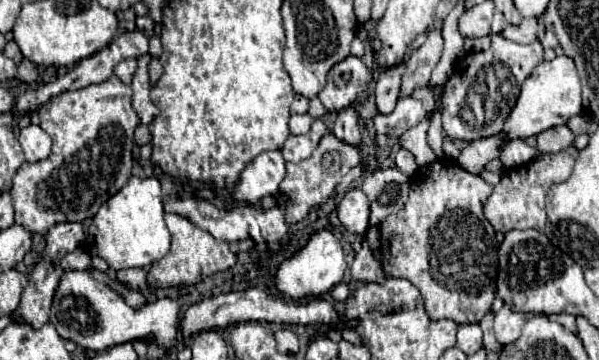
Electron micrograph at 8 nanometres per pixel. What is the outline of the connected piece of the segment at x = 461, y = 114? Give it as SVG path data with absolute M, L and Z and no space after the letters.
M492 36L492 46L486 52L468 52L468 56L456 64L450 80L444 86L444 96L442 96L444 132L454 140L480 140L480 138L496 136L502 130L506 116L516 104L516 98L520 94L520 84L532 74L532 70L540 62L542 62L542 44L538 40L524 46L524 44L510 42L502 36Z

